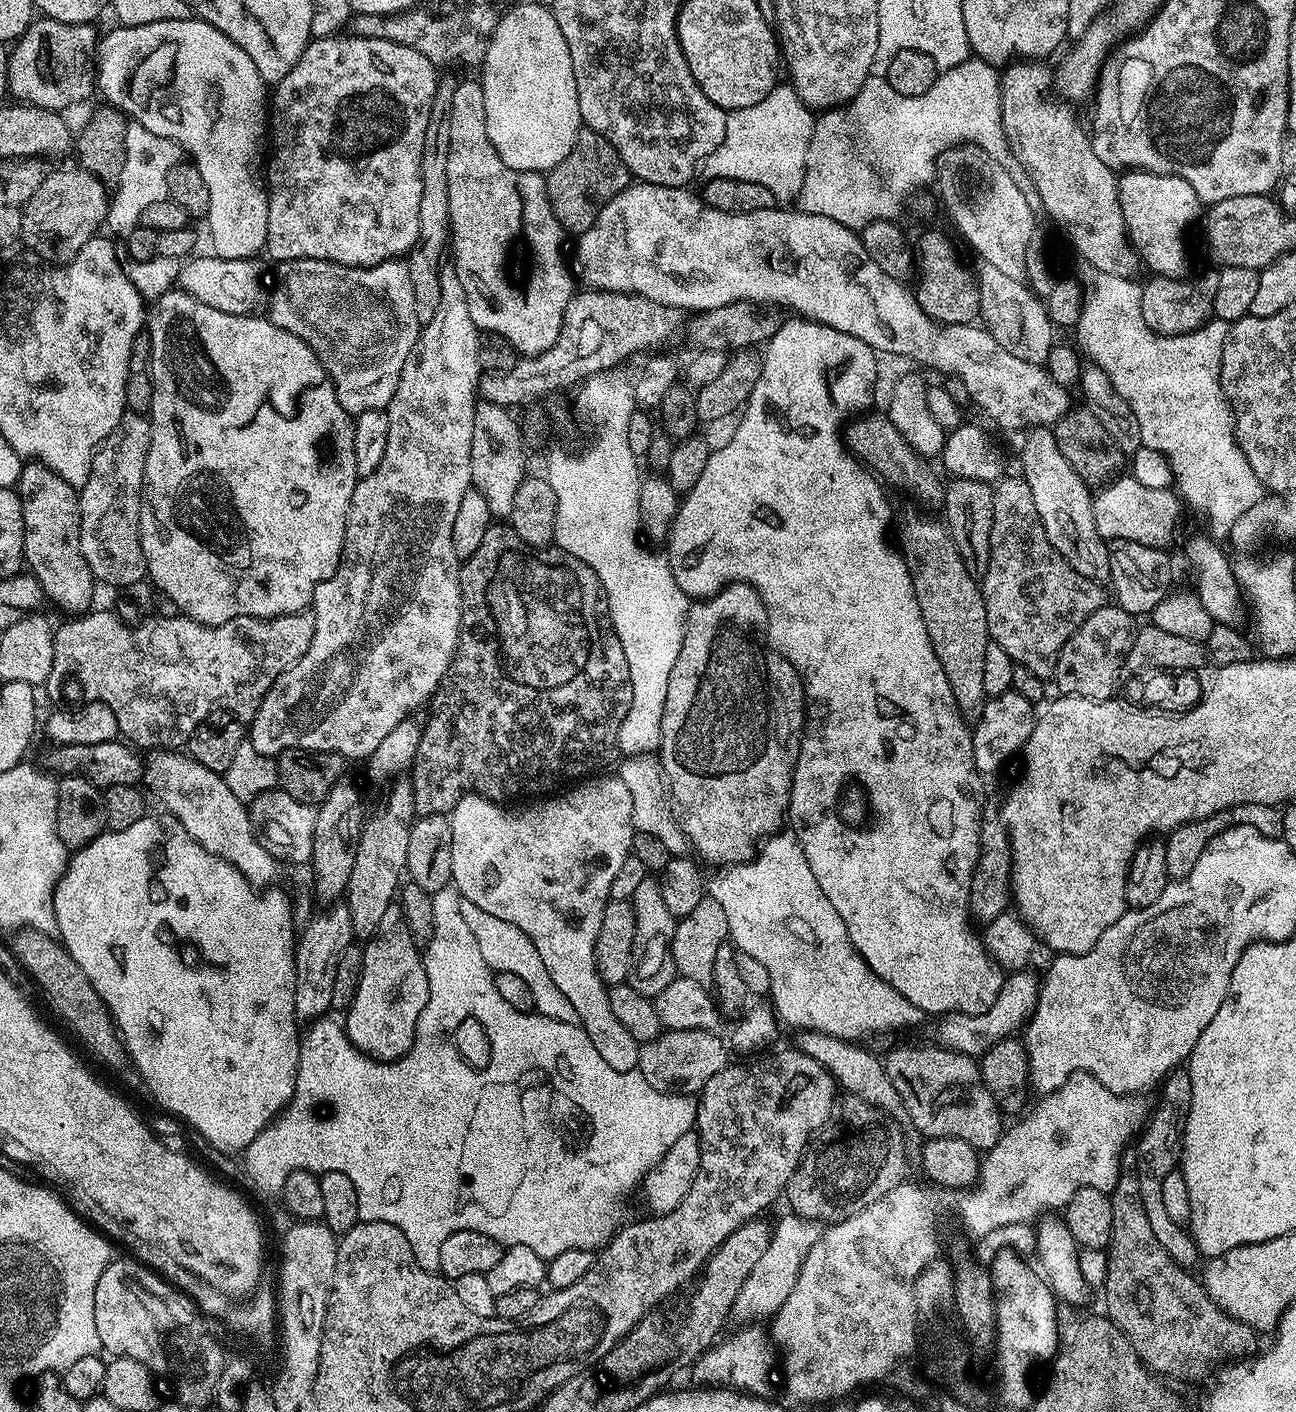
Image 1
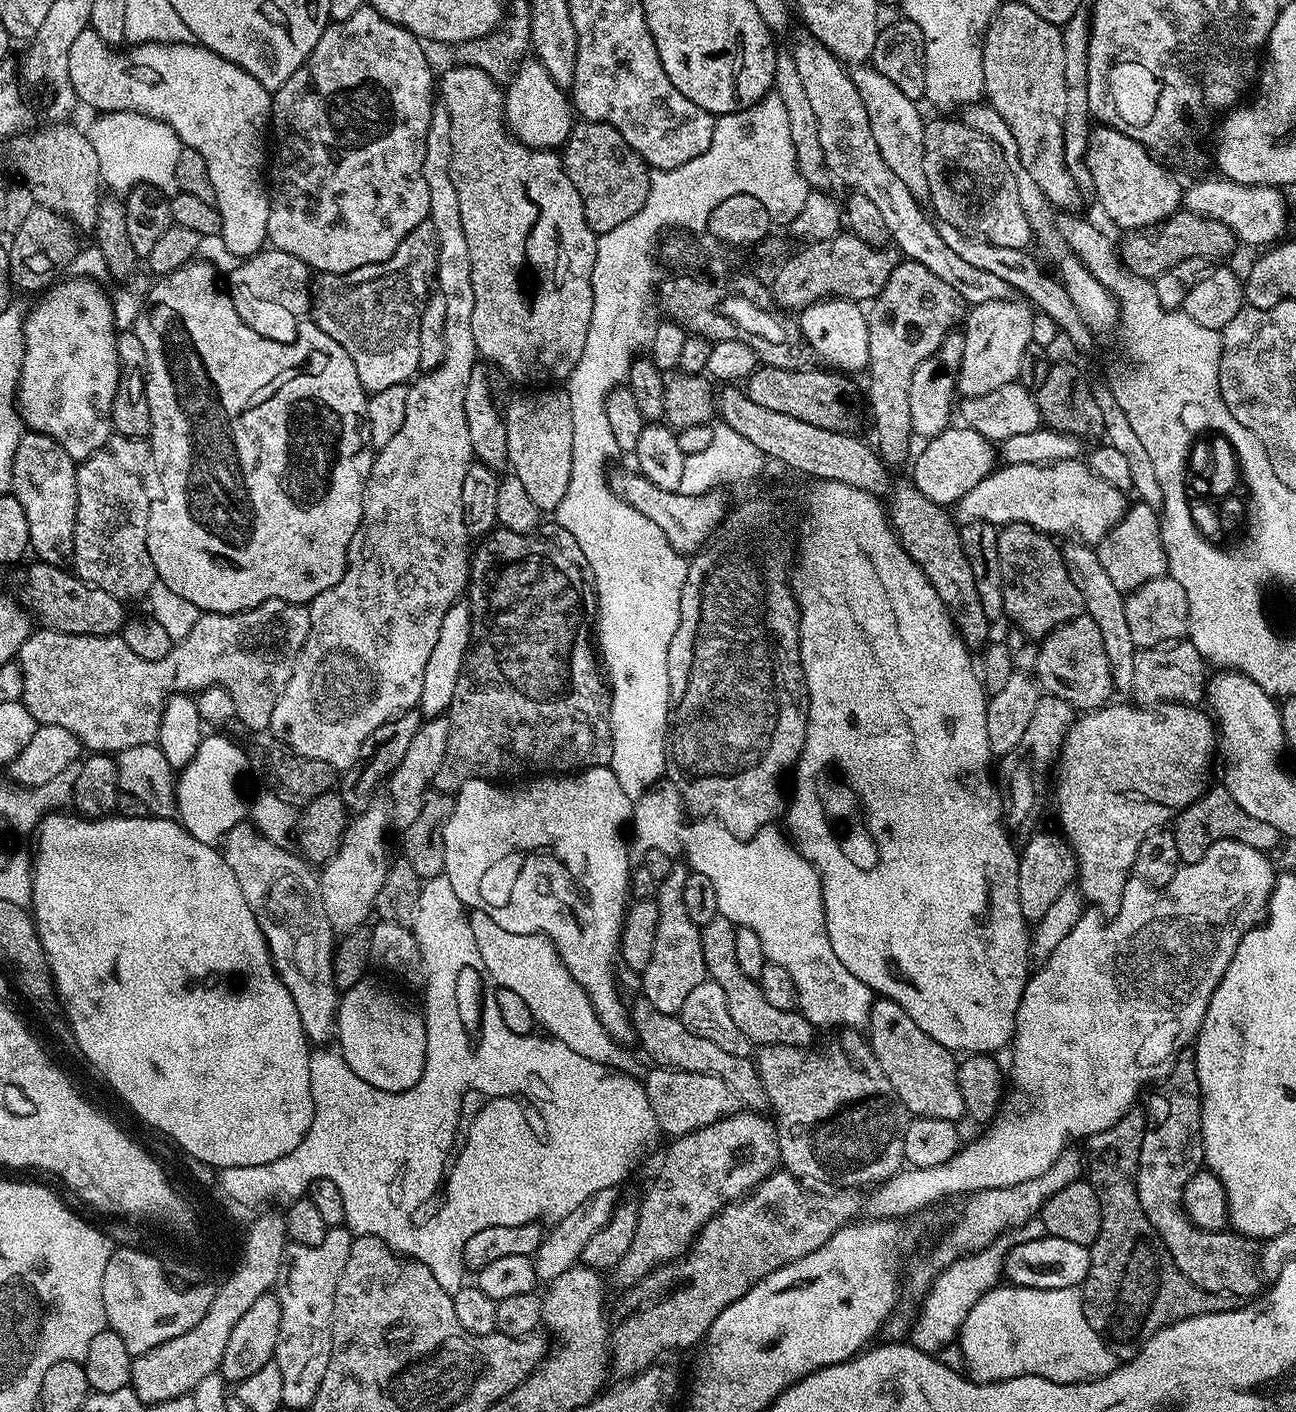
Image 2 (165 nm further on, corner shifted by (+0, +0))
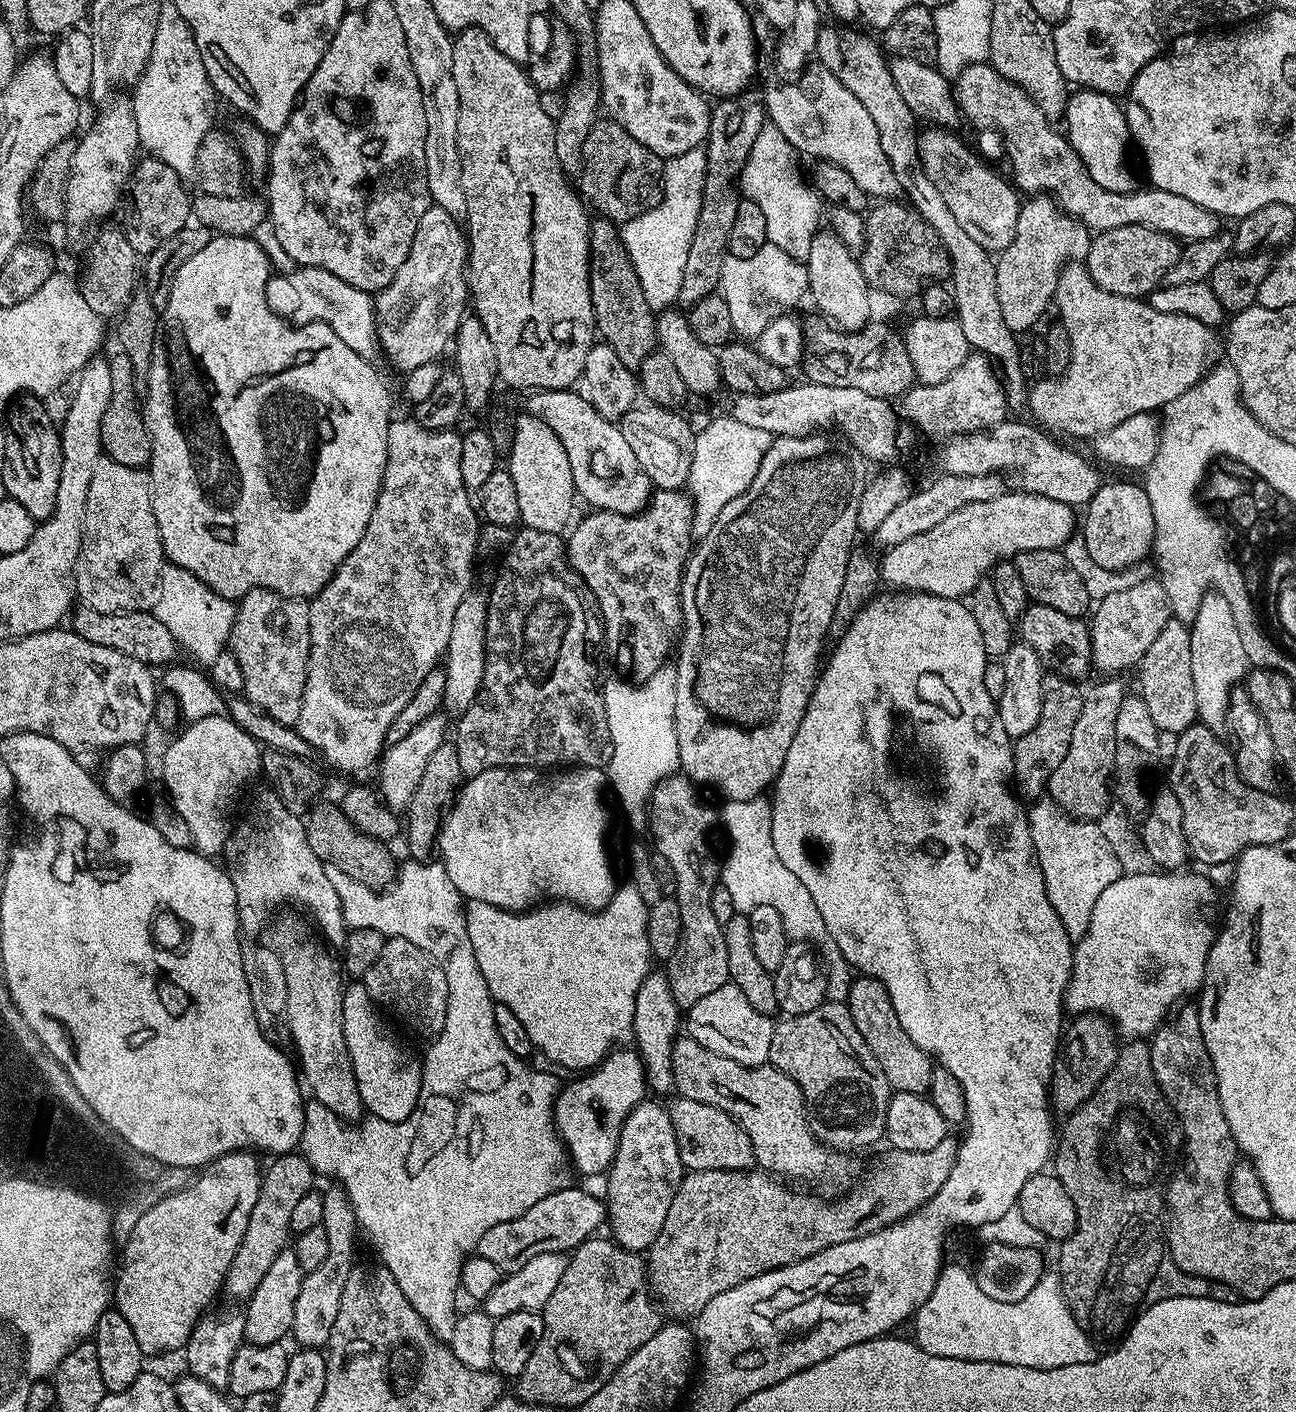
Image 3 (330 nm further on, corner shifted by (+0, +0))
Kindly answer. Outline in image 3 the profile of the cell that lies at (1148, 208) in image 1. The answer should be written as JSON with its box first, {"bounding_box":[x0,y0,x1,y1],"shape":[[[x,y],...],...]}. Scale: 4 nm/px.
{"bounding_box":[1062,87,1137,192],"shape":[[[1081,87],[1069,95],[1068,105],[1064,107],[1062,124],[1066,129],[1068,143],[1078,154],[1082,166],[1086,166],[1090,178],[1094,178],[1094,182],[1098,182],[1098,186],[1102,186],[1102,190],[1114,190],[1115,192],[1137,191],[1136,176],[1128,169],[1128,144],[1130,148],[1128,123],[1124,117],[1121,101],[1117,97],[1107,96],[1104,92],[1096,92],[1093,88]]]}

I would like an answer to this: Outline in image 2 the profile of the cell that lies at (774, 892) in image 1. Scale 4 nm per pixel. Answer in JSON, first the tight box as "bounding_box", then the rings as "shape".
{"bounding_box":[630,782,874,1029],"shape":[[[661,782],[639,797],[630,817],[630,829],[632,828],[632,836],[636,839],[637,853],[662,850],[673,858],[684,855],[683,859],[692,872],[710,878],[717,895],[719,915],[725,916],[731,924],[749,928],[754,930],[754,934],[758,934],[768,962],[782,966],[793,979],[798,1011],[817,1029],[863,1029],[867,1025],[868,1015],[872,1013],[874,993],[871,988],[858,982],[858,978],[854,978],[854,974],[850,974],[850,970],[846,970],[842,962],[838,962],[838,954],[834,954],[834,946],[830,946],[830,934],[826,934],[824,895],[816,867],[797,850],[783,831],[780,833],[776,829],[776,826],[758,830],[747,838],[735,836],[723,822],[716,822],[711,828],[704,820],[691,820],[684,813],[684,807],[684,797],[680,795],[679,788],[671,782]]]}

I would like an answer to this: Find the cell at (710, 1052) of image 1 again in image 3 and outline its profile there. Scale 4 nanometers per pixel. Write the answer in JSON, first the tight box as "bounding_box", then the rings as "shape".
{"bounding_box":[667,1095,756,1172],"shape":[[[677,1095],[673,1104],[667,1105],[670,1122],[674,1122],[674,1134],[678,1138],[678,1150],[685,1169],[690,1172],[698,1170],[728,1170],[730,1172],[747,1172],[756,1164],[754,1150],[746,1130],[726,1110],[718,1110],[718,1106],[706,1106],[706,1102],[694,1102],[694,1098]]]}

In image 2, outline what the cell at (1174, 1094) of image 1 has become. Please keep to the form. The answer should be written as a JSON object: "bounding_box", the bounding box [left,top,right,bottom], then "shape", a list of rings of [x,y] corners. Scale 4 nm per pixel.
{"bounding_box":[1135,1054,1262,1298],"shape":[[[1188,1054],[1177,1056],[1170,1074],[1159,1081],[1151,1092],[1135,1179],[1142,1214],[1146,1214],[1150,1226],[1154,1226],[1160,1235],[1174,1266],[1178,1266],[1178,1270],[1182,1270],[1182,1274],[1190,1278],[1194,1286],[1207,1292],[1228,1292],[1241,1298],[1255,1297],[1261,1291],[1262,1283],[1257,1241],[1241,1236],[1235,1230],[1207,1232],[1194,1226],[1184,1212],[1182,1194],[1186,1182],[1190,1182],[1190,1178],[1194,1178],[1204,1164],[1200,1133],[1202,1106],[1195,1059]]]}

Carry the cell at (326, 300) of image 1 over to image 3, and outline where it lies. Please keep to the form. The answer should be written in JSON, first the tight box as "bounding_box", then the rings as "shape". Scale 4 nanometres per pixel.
{"bounding_box":[374,206,470,374],"shape":[[[430,206],[426,210],[426,214],[422,214],[422,222],[418,226],[418,230],[414,234],[412,239],[412,245],[410,246],[410,254],[406,258],[406,262],[402,262],[402,266],[398,266],[398,270],[394,274],[394,278],[389,282],[387,286],[380,291],[375,297],[374,303],[376,305],[376,338],[378,341],[379,351],[382,356],[385,356],[394,367],[400,371],[400,374],[406,374],[410,370],[414,370],[414,366],[426,366],[426,362],[431,360],[439,361],[440,355],[444,351],[449,351],[450,345],[453,343],[456,331],[460,325],[461,320],[466,315],[466,305],[469,303],[470,297],[468,295],[468,281],[466,279],[466,261],[468,258],[468,242],[466,239],[466,232],[463,227],[454,218],[450,218],[450,214],[446,214],[446,210],[441,208]]]}

